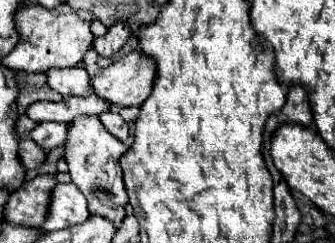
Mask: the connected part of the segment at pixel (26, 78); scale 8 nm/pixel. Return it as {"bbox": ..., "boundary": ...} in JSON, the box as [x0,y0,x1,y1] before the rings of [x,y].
{"bbox":[16,72,62,114],"boundary":[[[16,72],[16,84],[18,84],[18,98],[16,98],[18,114],[24,114],[28,104],[38,100],[50,100],[50,102],[62,100],[58,92],[52,92],[52,88],[48,88],[48,84],[44,82],[44,74]]]}

